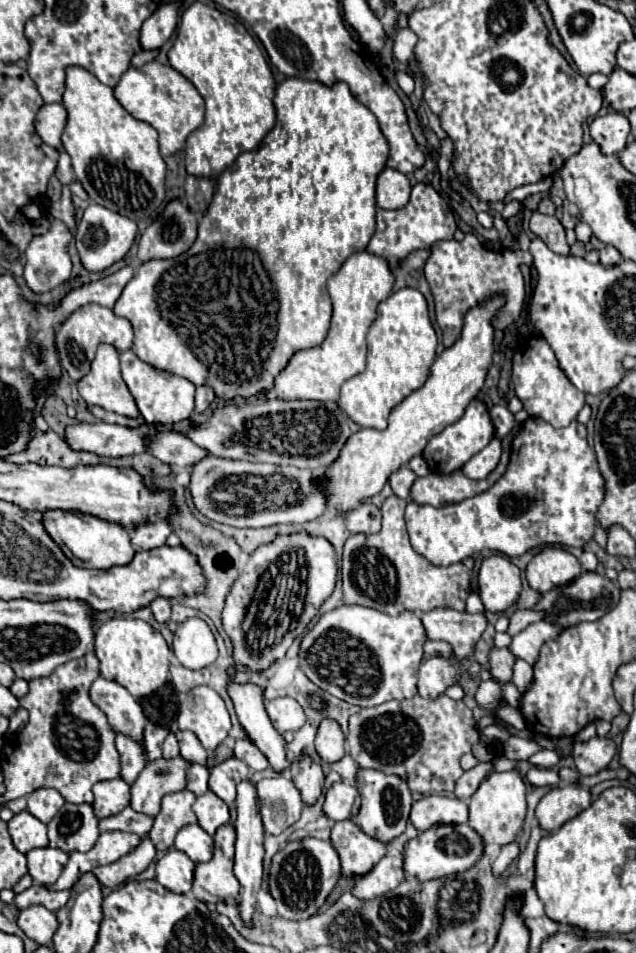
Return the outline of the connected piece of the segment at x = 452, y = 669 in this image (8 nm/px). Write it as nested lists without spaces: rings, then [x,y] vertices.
[[[451,659],[451,663],[447,661],[425,661],[419,667],[419,683],[417,683],[417,691],[421,697],[439,697],[451,683],[455,683],[461,675],[461,665],[457,663],[457,659]]]

